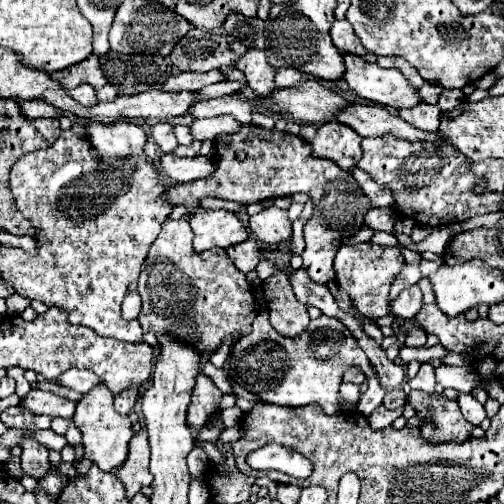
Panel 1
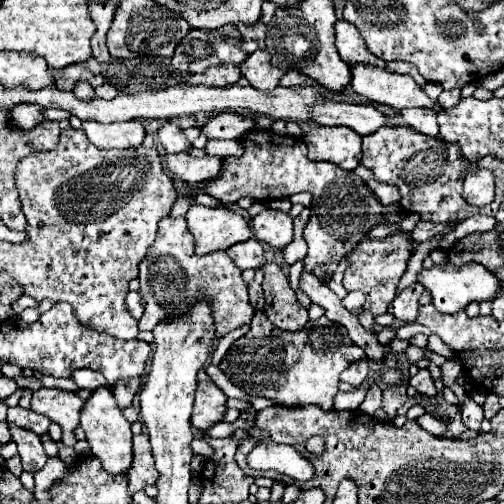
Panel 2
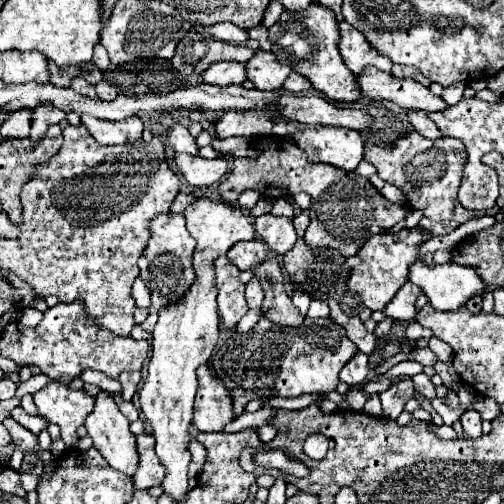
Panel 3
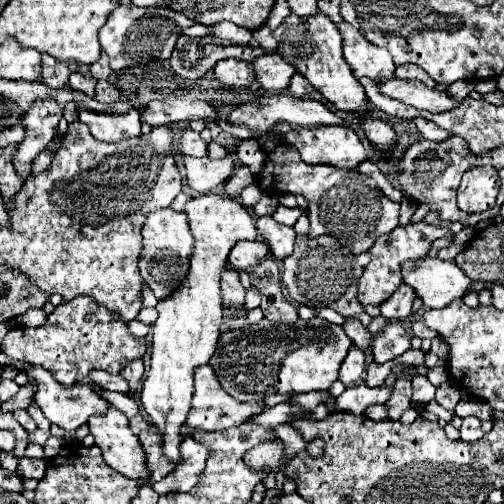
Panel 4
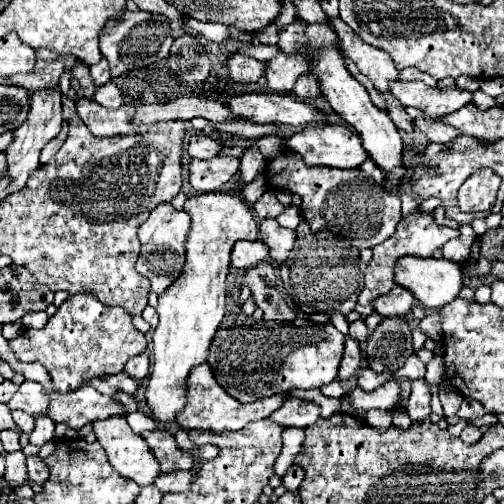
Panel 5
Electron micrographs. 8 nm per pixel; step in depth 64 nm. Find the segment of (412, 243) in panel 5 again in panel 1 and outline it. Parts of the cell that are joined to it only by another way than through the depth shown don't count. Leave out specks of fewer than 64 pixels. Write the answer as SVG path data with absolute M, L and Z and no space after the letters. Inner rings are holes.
M362 242L354 246L342 246L334 260L334 272L336 272L336 284L340 290L344 290L356 310L372 320L378 320L388 314L388 290L394 280L394 276L400 272L404 264L404 258L398 248L378 246L372 242Z

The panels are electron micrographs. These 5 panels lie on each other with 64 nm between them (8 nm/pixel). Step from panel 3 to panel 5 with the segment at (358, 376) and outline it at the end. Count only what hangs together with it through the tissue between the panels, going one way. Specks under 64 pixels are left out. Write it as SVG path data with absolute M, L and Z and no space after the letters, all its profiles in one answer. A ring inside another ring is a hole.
M346 338L346 348L344 348L344 358L340 362L340 372L338 378L342 382L356 378L356 374L362 368L362 352L360 352L360 344L352 338Z

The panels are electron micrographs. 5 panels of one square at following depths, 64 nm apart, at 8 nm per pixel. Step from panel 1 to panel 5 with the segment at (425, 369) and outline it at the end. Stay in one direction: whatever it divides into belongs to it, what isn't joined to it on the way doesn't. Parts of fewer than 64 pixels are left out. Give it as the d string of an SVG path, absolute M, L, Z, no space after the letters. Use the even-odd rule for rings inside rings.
M420 378L420 380L412 380L412 394L408 398L408 406L406 412L410 414L410 418L416 420L424 420L430 416L430 398L432 398L432 390L430 384Z

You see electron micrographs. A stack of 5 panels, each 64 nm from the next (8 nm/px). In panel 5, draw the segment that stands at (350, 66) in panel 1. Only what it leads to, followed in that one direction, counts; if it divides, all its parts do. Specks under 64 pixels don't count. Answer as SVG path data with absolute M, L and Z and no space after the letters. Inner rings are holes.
M394 80L388 92L404 106L414 106L428 116L446 116L450 112L460 110L464 104L472 102L472 94L458 90L456 86L428 88L420 80L414 80L414 82Z

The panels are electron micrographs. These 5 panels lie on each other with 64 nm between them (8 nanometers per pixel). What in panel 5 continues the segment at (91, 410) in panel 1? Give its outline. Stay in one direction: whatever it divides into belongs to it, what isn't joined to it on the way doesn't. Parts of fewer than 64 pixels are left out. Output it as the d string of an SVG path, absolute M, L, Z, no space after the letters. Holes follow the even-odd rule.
M110 416L106 420L94 420L92 428L94 428L94 434L96 434L98 442L106 450L108 462L112 464L112 468L116 472L120 472L128 480L134 480L140 486L146 486L146 484L154 482L154 478L158 476L158 462L152 456L150 448L144 444L142 436L138 436L138 434L132 432L132 428L128 426L128 422L126 422L124 416Z

